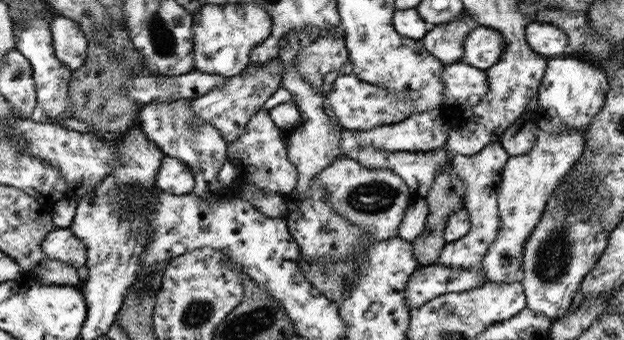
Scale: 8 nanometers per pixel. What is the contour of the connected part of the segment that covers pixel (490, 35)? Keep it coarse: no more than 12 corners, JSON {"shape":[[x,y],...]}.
{"shape":[[478,26],[466,36],[461,62],[488,70],[500,62],[505,39]]}

